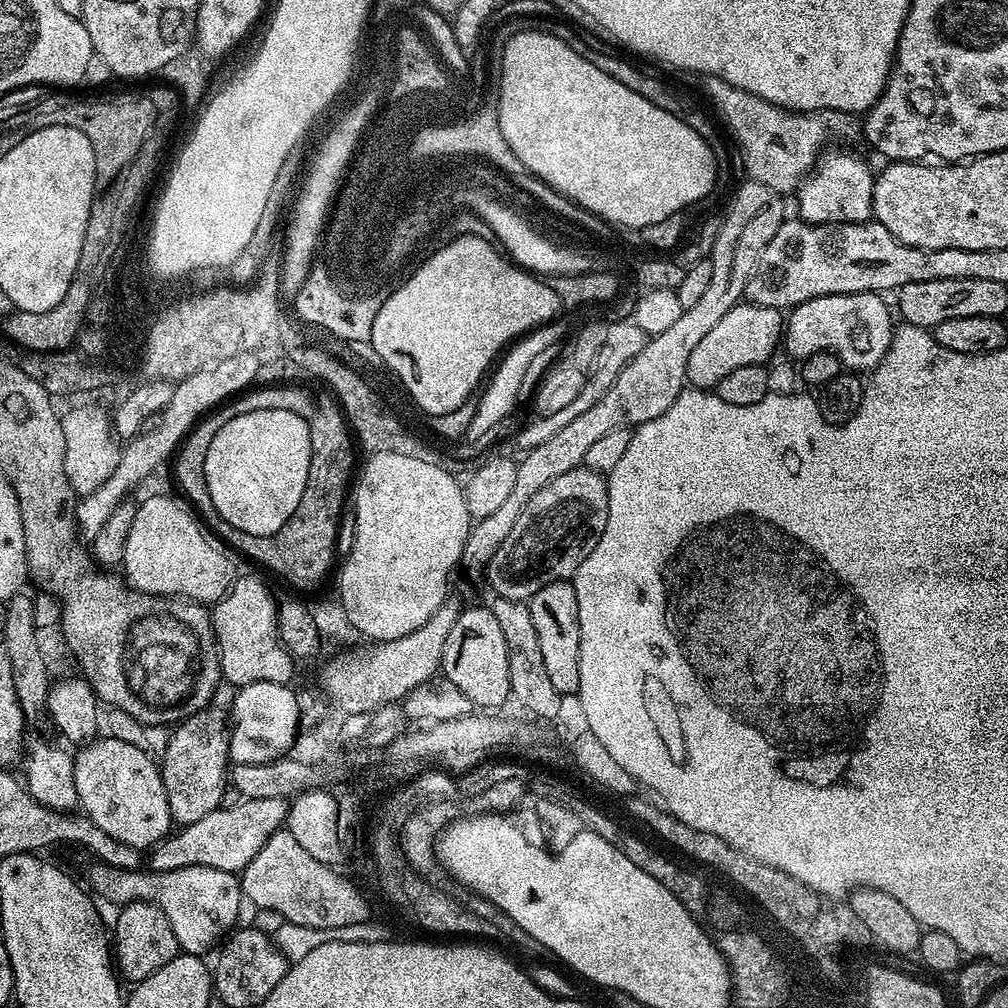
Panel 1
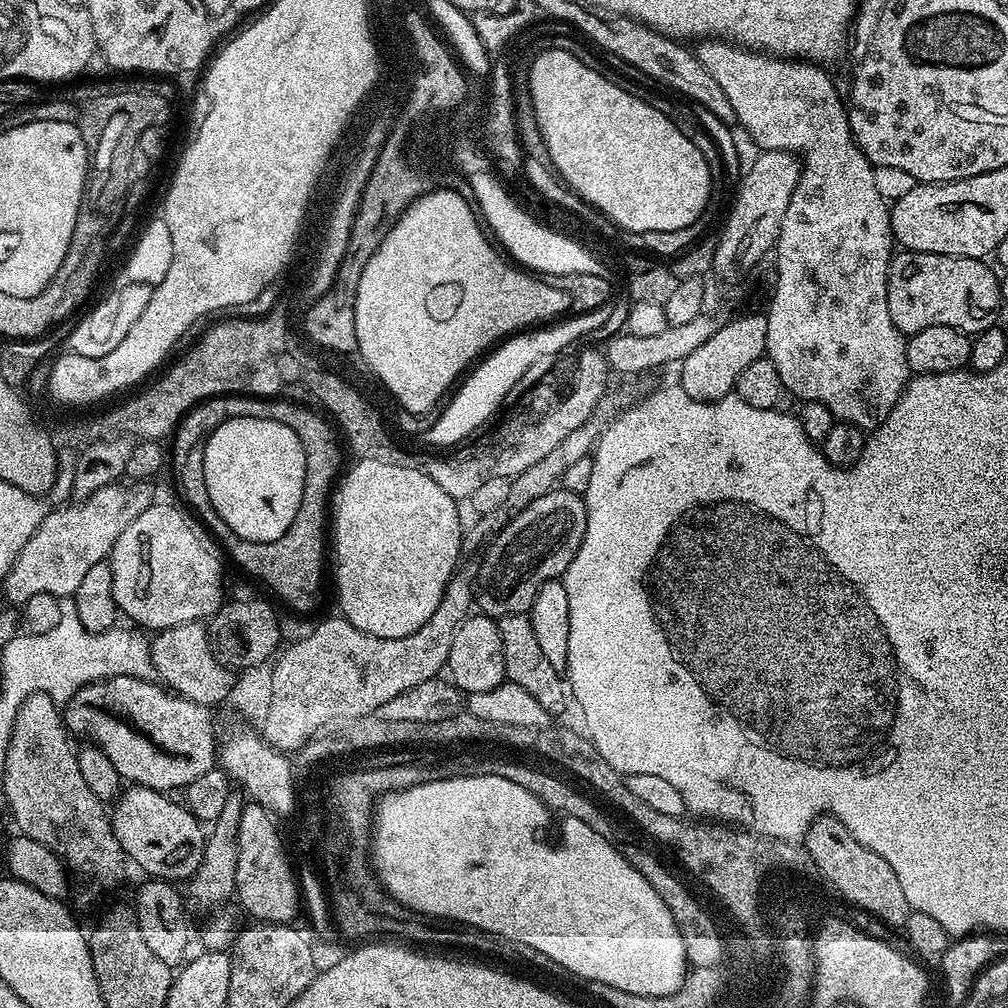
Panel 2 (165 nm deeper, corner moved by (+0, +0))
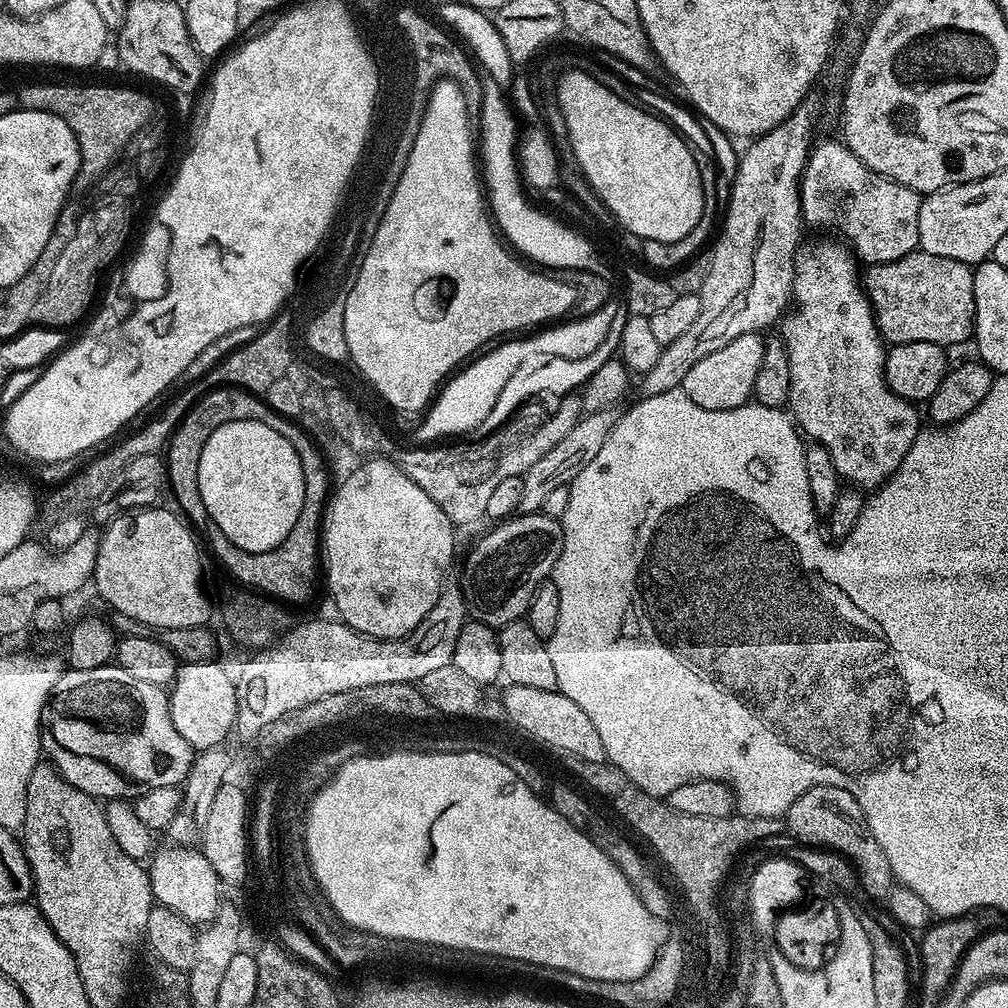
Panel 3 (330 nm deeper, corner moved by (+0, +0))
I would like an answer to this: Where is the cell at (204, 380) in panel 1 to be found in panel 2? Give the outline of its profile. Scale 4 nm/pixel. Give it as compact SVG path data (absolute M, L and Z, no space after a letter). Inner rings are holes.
M115 482L94 490L79 502L56 506L30 534L30 542L22 546L14 566L2 578L4 596L9 605L23 606L34 594L75 597L82 577L98 562L108 560L122 530L154 503L151 483Z

